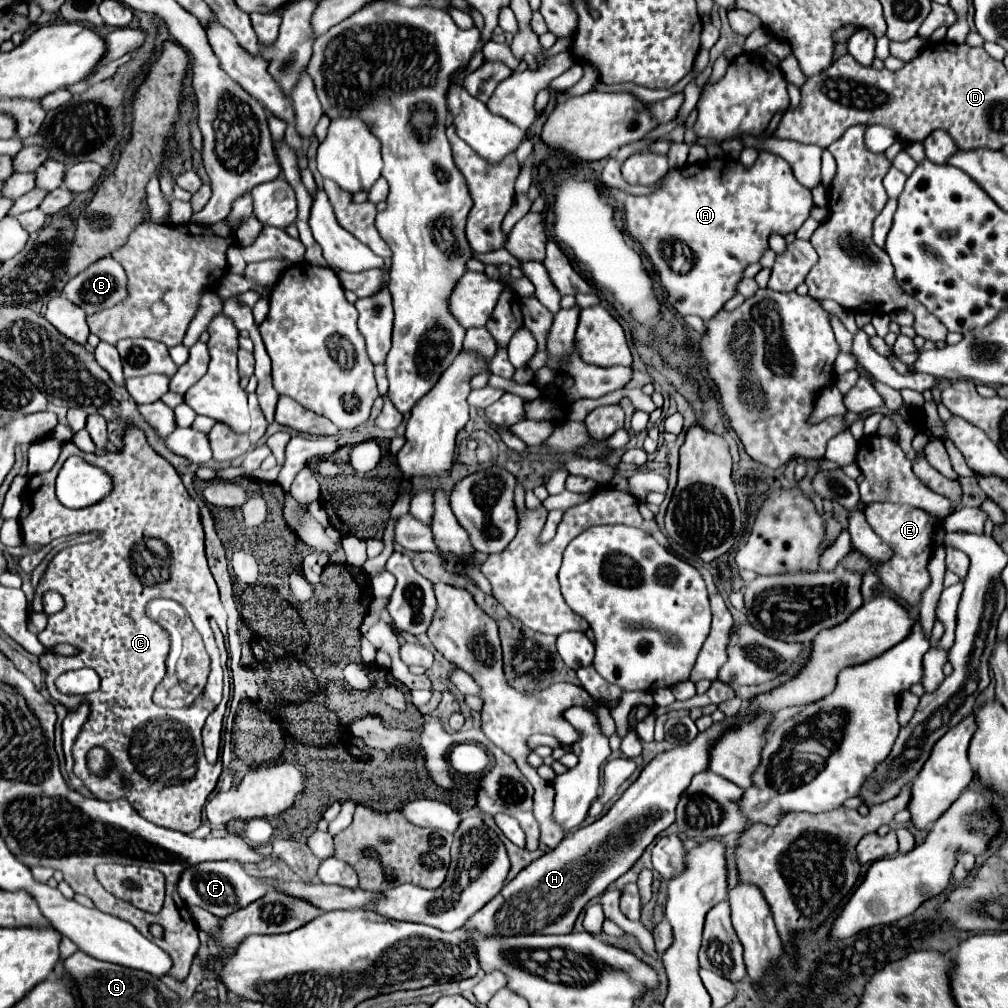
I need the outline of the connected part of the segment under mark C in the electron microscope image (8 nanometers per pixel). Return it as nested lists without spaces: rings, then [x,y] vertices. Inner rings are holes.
[[[132,427],[126,431],[124,449],[120,453],[84,457],[112,477],[112,493],[100,503],[78,511],[64,507],[54,495],[54,479],[60,465],[70,455],[84,457],[84,453],[68,441],[58,463],[50,471],[28,479],[28,495],[18,521],[26,545],[46,545],[52,539],[82,531],[102,531],[92,543],[60,551],[52,559],[52,567],[42,575],[32,599],[32,611],[42,611],[42,595],[48,589],[56,589],[66,601],[66,607],[50,615],[46,629],[38,633],[40,643],[46,647],[70,643],[80,649],[74,657],[52,653],[40,657],[40,667],[46,673],[46,687],[52,699],[64,707],[80,707],[84,701],[90,701],[90,719],[72,748],[74,775],[96,799],[116,801],[126,797],[138,815],[150,823],[180,833],[192,833],[200,827],[202,807],[222,771],[222,763],[212,765],[206,761],[200,737],[206,717],[222,699],[220,653],[210,627],[212,607],[222,607],[222,603],[206,563],[200,511],[184,489],[176,469],[148,445],[140,429]],[[156,597],[174,599],[188,611],[212,659],[208,683],[200,699],[190,705],[190,711],[162,709],[152,701],[156,685],[166,675],[164,661],[170,650],[166,630],[144,613],[146,603]],[[82,667],[90,667],[102,677],[100,691],[96,691],[96,695],[62,695],[54,685],[56,677]],[[92,747],[104,747],[112,757],[106,775],[90,773],[88,751]],[[124,777],[132,787],[124,787]]]

